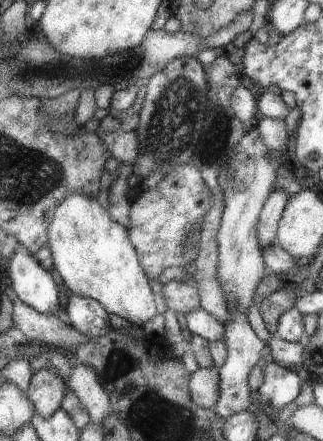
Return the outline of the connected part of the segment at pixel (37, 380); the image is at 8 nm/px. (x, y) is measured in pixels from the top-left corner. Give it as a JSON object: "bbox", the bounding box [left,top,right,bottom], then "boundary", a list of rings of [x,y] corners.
{"bbox":[25,369,68,419],"boundary":[[[40,369],[35,372],[25,395],[35,406],[36,412],[43,419],[49,419],[61,407],[68,390],[68,384],[61,379],[61,375],[51,369]]]}

